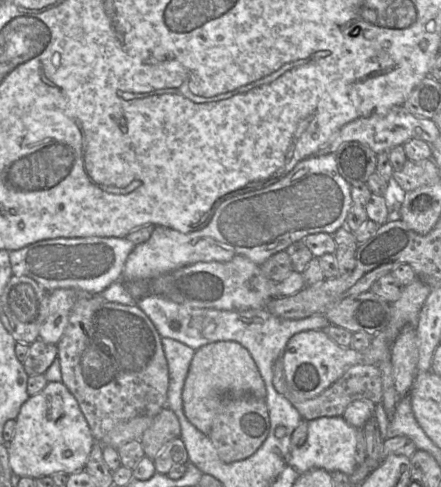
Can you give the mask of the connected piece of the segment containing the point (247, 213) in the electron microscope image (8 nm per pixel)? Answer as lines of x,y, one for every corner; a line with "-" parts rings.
334,153
309,156
298,162
289,173
274,184
222,202
210,222
200,230
183,233
170,227
155,226
150,238
135,245
128,255
120,280
150,280
197,262
227,262
236,256
247,257
260,266
272,255
285,251
291,244
302,241
308,235
333,235
340,228
346,227
347,216
353,205
351,187
352,185
340,175

